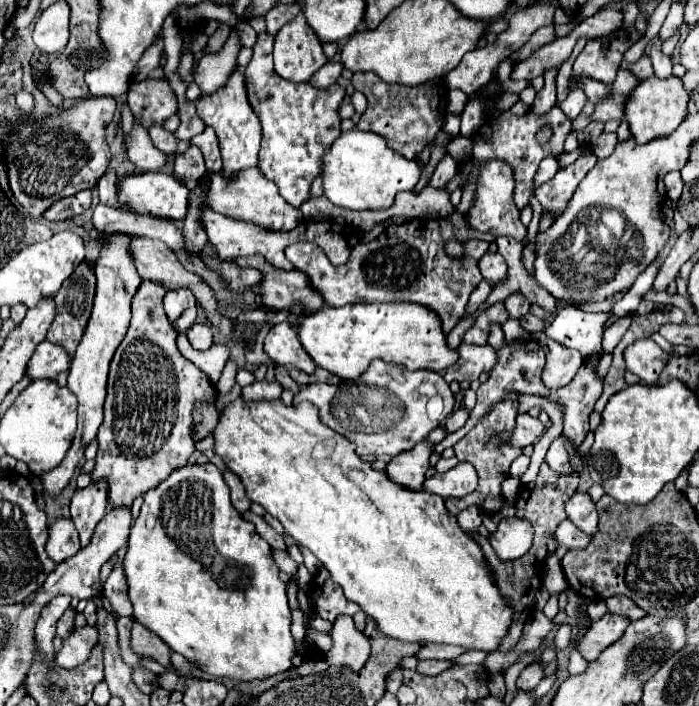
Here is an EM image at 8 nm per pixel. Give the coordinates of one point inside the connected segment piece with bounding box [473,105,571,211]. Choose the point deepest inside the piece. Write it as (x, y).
(507, 137)

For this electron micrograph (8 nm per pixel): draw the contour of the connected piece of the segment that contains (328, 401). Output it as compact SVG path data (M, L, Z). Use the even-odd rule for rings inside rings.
M381 359L371 361L369 371L349 383L327 385L327 383L309 383L295 393L293 403L311 401L319 409L319 419L323 425L331 427L345 439L349 439L357 447L357 455L397 455L415 447L415 443L423 441L435 427L443 423L443 419L453 411L455 397L445 383L445 379L435 371L407 371L401 365L383 363ZM431 400L431 417L427 415L427 405ZM391 401L399 401L401 407L393 407L399 413L399 419L391 419ZM367 411L365 421L357 417L357 413Z

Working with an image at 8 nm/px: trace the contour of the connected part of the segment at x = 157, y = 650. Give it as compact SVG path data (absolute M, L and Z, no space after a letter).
M137 621L133 623L133 629L131 629L131 649L141 657L155 659L163 667L169 663L169 657L171 657L171 649L167 649L167 645L155 633L145 629Z

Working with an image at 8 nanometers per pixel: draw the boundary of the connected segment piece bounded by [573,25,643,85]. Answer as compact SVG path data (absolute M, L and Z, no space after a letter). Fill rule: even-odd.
M631 25L631 27L621 27L619 31L607 37L589 39L573 65L573 73L593 77L605 85L611 85L611 81L615 81L617 67L621 65L623 53L641 37L643 33L637 31L635 25Z

